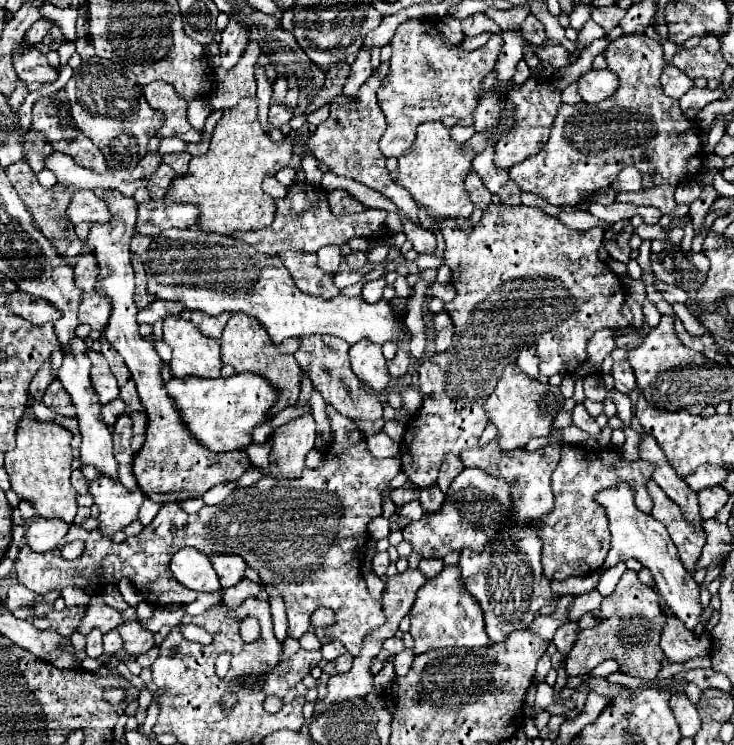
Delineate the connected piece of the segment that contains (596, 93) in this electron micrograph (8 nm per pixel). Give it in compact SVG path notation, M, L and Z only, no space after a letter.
M592 69L580 75L578 79L578 95L586 103L598 103L606 97L612 97L616 89L618 89L618 79L608 69L602 69L602 71Z

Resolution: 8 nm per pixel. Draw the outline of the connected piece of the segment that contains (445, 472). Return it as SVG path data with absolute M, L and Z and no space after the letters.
M448 455L448 459L444 459L444 463L442 463L442 467L440 467L440 475L438 475L438 487L440 487L440 491L442 491L444 495L448 495L450 483L452 483L454 477L456 477L458 473L462 473L462 471L464 471L464 465L460 463L458 457Z

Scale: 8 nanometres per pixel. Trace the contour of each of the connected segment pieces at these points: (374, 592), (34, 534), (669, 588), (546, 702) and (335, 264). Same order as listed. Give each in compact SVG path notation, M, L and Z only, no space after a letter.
M368 573L364 579L366 579L366 585L368 585L368 591L370 591L372 599L380 601L380 599L382 599L382 591L384 591L384 583L382 583L382 579L376 577L374 573Z
M34 519L26 531L26 543L38 553L52 551L68 533L68 527L70 525L60 523L60 519Z
M610 487L600 491L598 495L600 505L604 505L608 509L608 519L610 519L610 531L612 531L612 545L608 551L608 557L602 565L602 569L610 569L620 561L626 561L628 557L638 559L654 577L656 581L656 589L662 595L662 599L666 601L666 605L674 611L674 615L678 619L684 621L684 625L694 631L694 627L700 621L700 589L698 583L692 579L692 575L682 567L678 555L676 555L676 547L666 531L666 527L652 519L652 515L646 515L642 511L636 509L634 503L634 491L630 487Z
M540 681L540 683L536 683L536 687L538 687L538 693L536 693L536 707L538 709L546 709L546 707L550 707L552 703L554 703L554 689L546 683L546 681Z
M328 245L328 247L322 247L316 255L318 255L318 267L320 267L324 273L332 273L332 275L338 273L340 261L342 261L340 247Z

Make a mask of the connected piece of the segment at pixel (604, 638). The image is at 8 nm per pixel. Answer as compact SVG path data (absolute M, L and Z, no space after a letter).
M626 571L618 581L612 595L602 599L600 605L600 621L592 629L584 629L578 633L578 641L574 643L570 655L566 657L566 673L568 675L584 675L590 673L604 659L616 659L622 671L630 671L634 677L654 679L660 671L662 651L658 647L660 631L664 627L664 613L660 607L658 593L644 585L638 579L636 571Z

